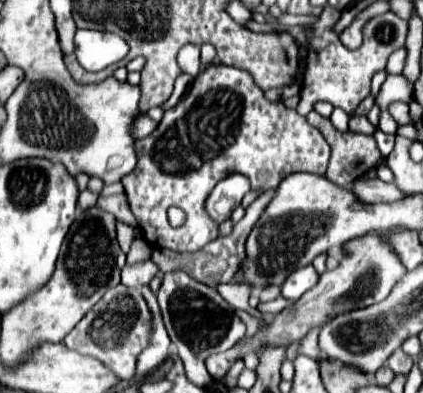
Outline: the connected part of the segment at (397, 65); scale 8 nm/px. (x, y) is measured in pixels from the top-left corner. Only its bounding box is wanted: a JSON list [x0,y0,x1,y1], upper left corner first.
[387,48,407,74]

